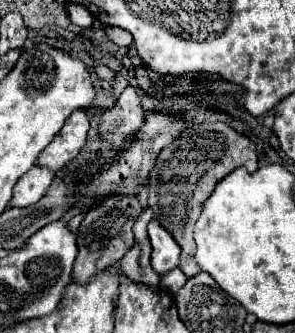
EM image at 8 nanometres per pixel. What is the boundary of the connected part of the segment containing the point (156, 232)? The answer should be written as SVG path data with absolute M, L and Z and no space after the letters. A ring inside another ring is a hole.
M155 219L147 229L153 245L151 267L159 277L163 277L179 265L179 245L175 243L175 239L171 239L171 235L167 235L167 231L163 231L163 227L159 227L159 223L155 223Z

